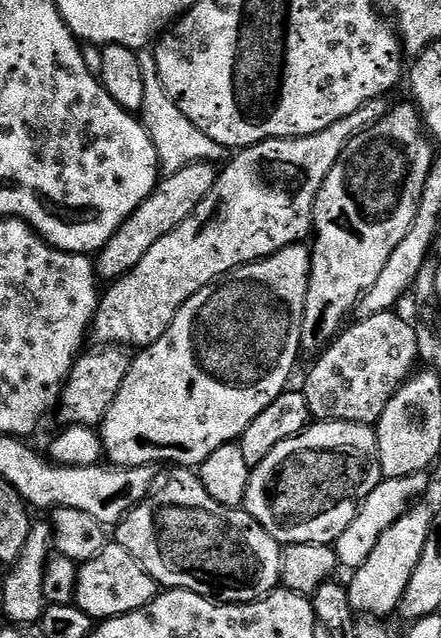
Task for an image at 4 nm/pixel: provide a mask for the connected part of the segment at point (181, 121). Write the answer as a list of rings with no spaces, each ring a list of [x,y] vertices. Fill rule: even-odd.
[[[139,53],[138,59],[140,72],[144,72],[144,104],[140,111],[140,121],[156,148],[161,173],[167,175],[180,172],[180,168],[188,168],[188,164],[197,162],[221,163],[227,157],[227,147],[216,144],[216,140],[204,136],[204,132],[200,132],[200,128],[196,128],[196,124],[192,124],[192,120],[188,120],[188,116],[184,116],[180,108],[176,108],[176,104],[172,104],[168,92],[164,92],[158,79],[158,69],[153,53]]]

